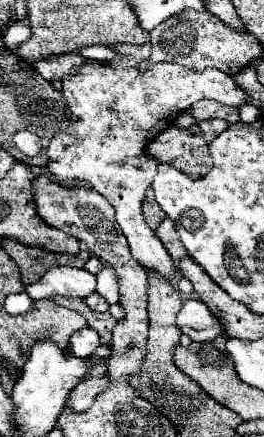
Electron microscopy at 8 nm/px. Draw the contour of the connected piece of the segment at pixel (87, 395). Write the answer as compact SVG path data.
M108 377L102 379L84 379L80 381L70 393L68 393L68 407L72 409L72 413L84 413L92 407L94 399L98 393L102 393L108 385Z

